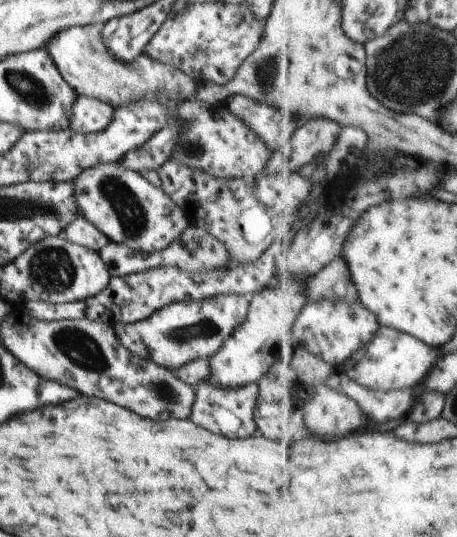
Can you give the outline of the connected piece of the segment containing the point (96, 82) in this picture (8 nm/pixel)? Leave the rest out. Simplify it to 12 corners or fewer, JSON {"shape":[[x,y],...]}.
{"shape":[[103,25],[69,27],[47,45],[79,96],[123,107],[197,81],[141,54],[121,61]]}

